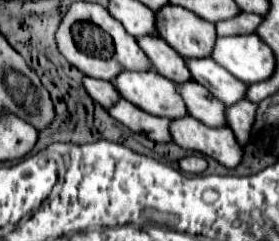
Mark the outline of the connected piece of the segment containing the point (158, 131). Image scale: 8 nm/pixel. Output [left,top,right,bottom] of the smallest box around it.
[107,98,171,142]

